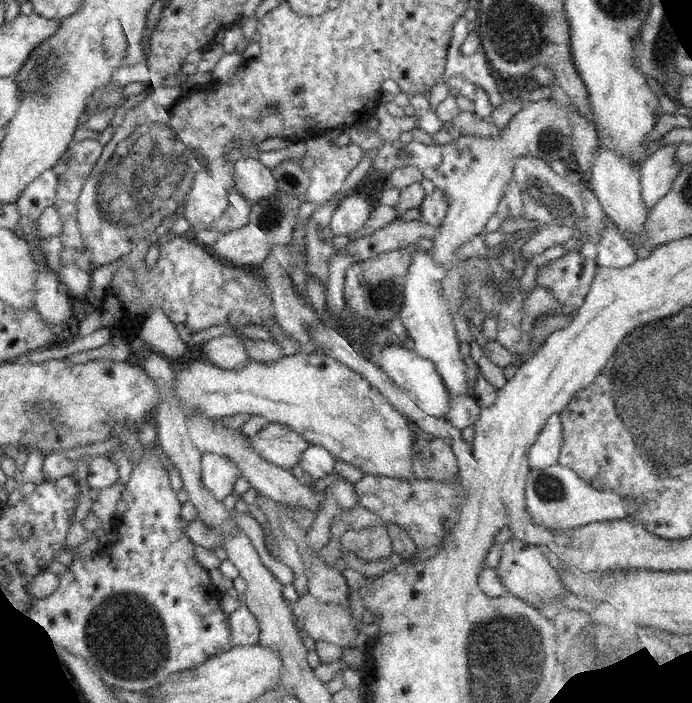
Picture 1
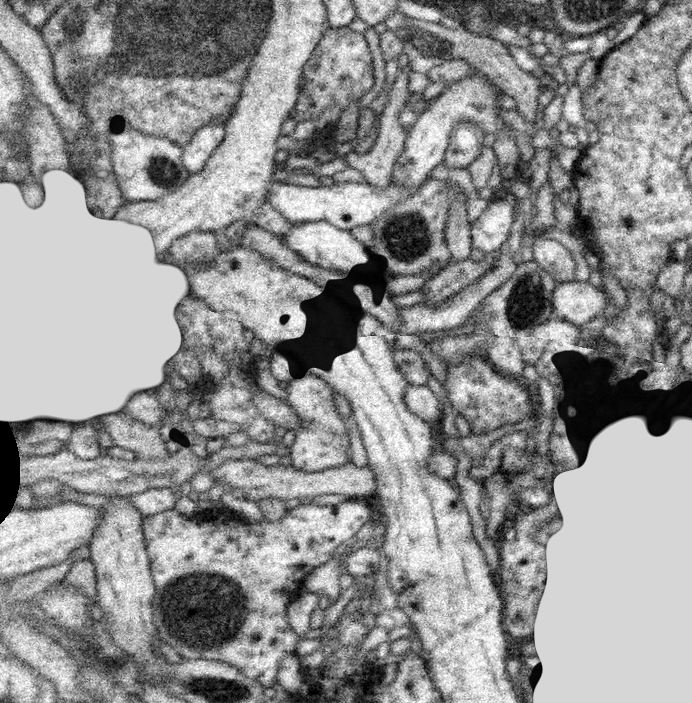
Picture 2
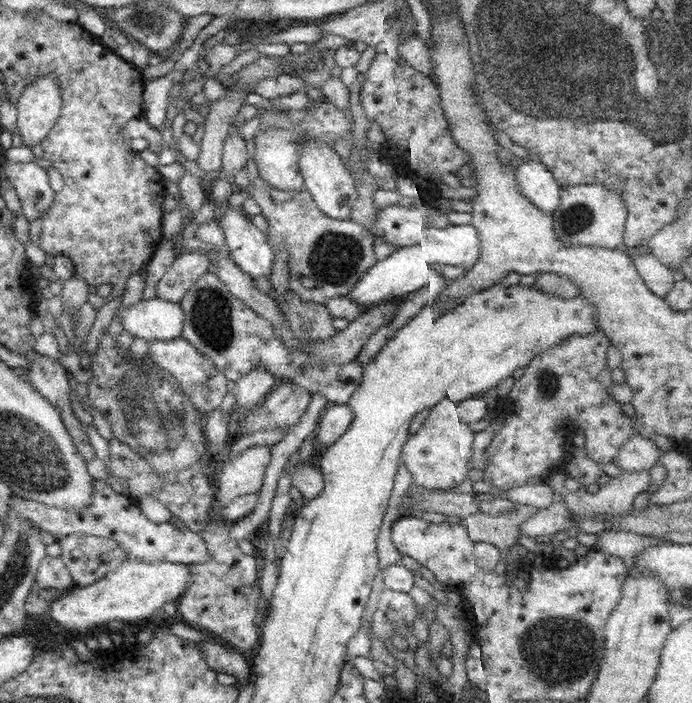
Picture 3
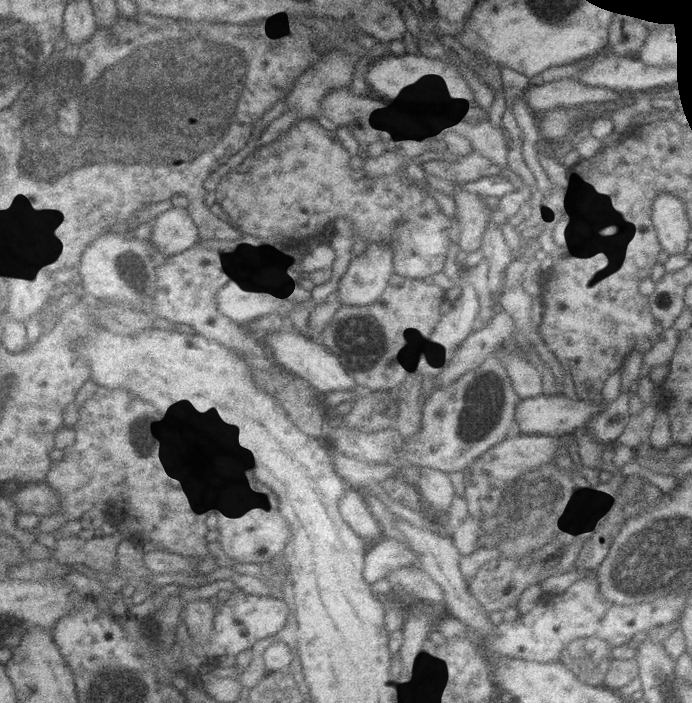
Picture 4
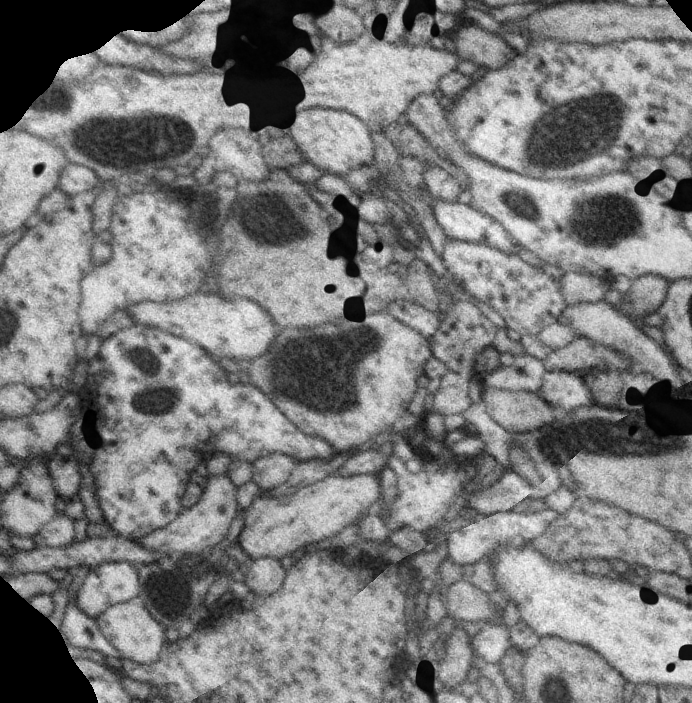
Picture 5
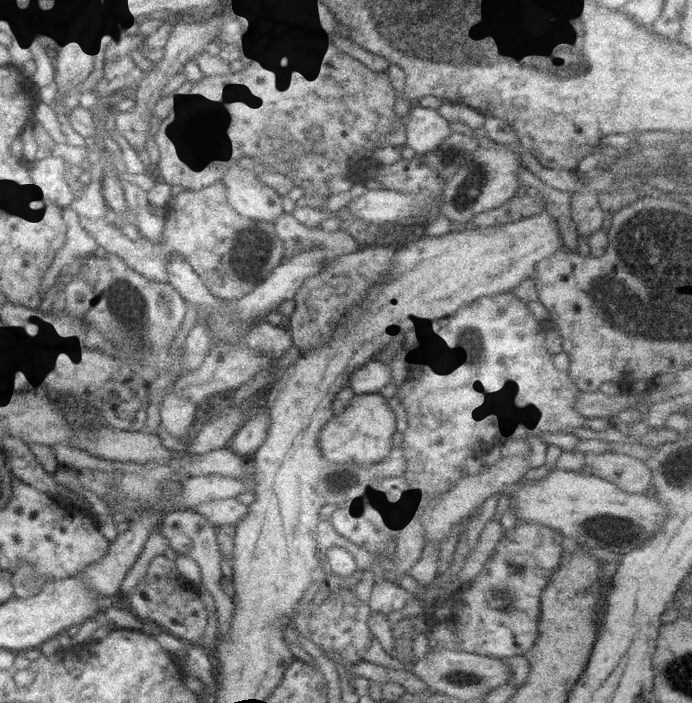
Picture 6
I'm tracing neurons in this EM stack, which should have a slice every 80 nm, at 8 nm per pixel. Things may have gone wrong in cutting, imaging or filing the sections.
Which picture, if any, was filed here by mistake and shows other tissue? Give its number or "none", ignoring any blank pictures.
5

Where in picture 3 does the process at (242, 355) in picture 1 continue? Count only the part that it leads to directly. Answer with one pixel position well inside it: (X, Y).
(332, 425)

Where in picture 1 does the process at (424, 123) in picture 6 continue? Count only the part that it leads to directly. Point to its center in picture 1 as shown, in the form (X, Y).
(544, 452)

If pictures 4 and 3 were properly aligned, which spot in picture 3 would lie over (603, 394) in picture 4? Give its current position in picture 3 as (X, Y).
(91, 293)

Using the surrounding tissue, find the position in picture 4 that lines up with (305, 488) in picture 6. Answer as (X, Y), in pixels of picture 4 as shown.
(310, 580)

